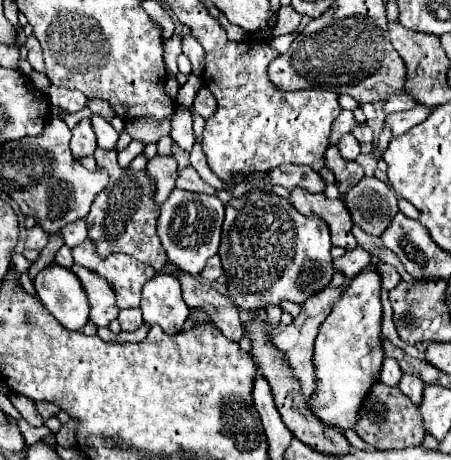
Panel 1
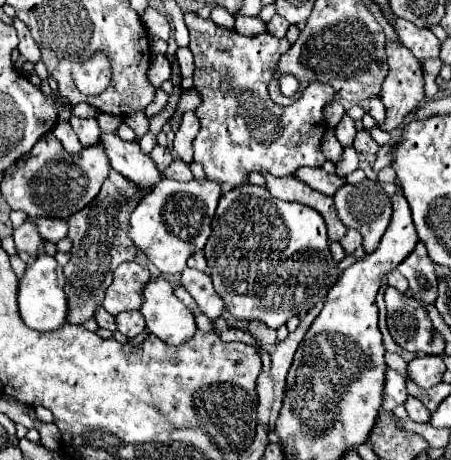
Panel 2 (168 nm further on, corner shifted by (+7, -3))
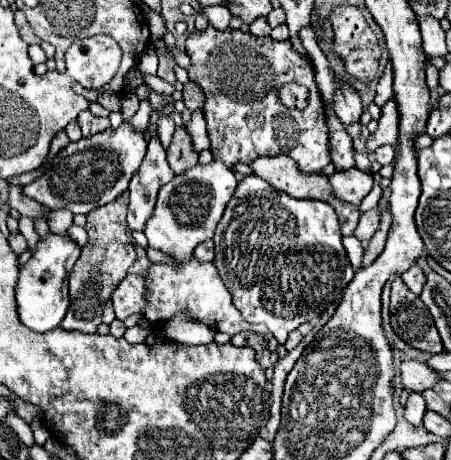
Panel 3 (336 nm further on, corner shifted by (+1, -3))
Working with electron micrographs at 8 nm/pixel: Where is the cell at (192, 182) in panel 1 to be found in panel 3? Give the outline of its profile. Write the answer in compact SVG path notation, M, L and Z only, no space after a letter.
M185 109L181 113L183 125L175 129L173 139L171 139L171 147L167 147L167 161L177 175L197 163L197 153L191 147L191 135L187 135L187 123L191 121L191 115L193 115L191 109Z

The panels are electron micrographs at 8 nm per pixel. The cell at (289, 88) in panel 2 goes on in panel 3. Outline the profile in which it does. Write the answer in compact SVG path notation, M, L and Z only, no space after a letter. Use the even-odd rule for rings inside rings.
M209 27L205 33L195 31L187 37L187 55L191 57L191 67L187 69L189 79L195 81L205 93L203 113L207 119L211 153L215 159L221 159L227 167L231 167L235 163L251 163L253 159L263 155L289 155L297 161L303 173L321 173L321 169L331 163L329 131L321 95L317 91L314 69L307 59L303 59L303 55L293 49L291 41L255 37L239 29L227 29L221 33ZM291 81L309 87L309 103L305 109L289 109L281 103L279 89Z

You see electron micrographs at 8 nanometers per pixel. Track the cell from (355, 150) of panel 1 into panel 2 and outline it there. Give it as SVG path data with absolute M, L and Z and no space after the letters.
M343 115L341 123L335 127L335 135L339 139L339 143L343 147L351 147L353 145L353 139L355 139L355 121L349 117L349 115Z

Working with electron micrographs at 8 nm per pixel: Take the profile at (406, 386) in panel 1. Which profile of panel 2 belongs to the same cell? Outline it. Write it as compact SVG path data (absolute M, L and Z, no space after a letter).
M409 395L409 399L405 399L403 405L405 405L405 409L413 421L419 421L419 423L429 421L429 409L425 409L421 403L417 403L417 399L413 399L411 395Z

